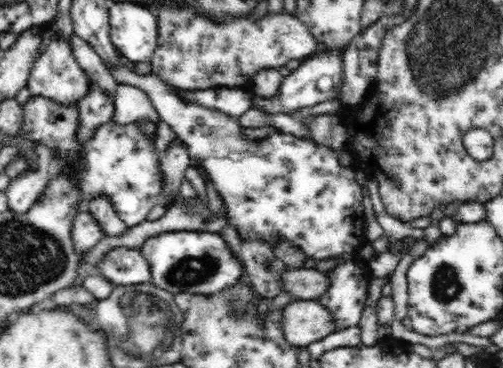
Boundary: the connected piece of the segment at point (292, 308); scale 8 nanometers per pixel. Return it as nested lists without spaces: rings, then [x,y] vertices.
[[[317,299],[292,301],[285,308],[285,327],[287,341],[291,345],[307,346],[337,330],[336,320],[327,307]]]

